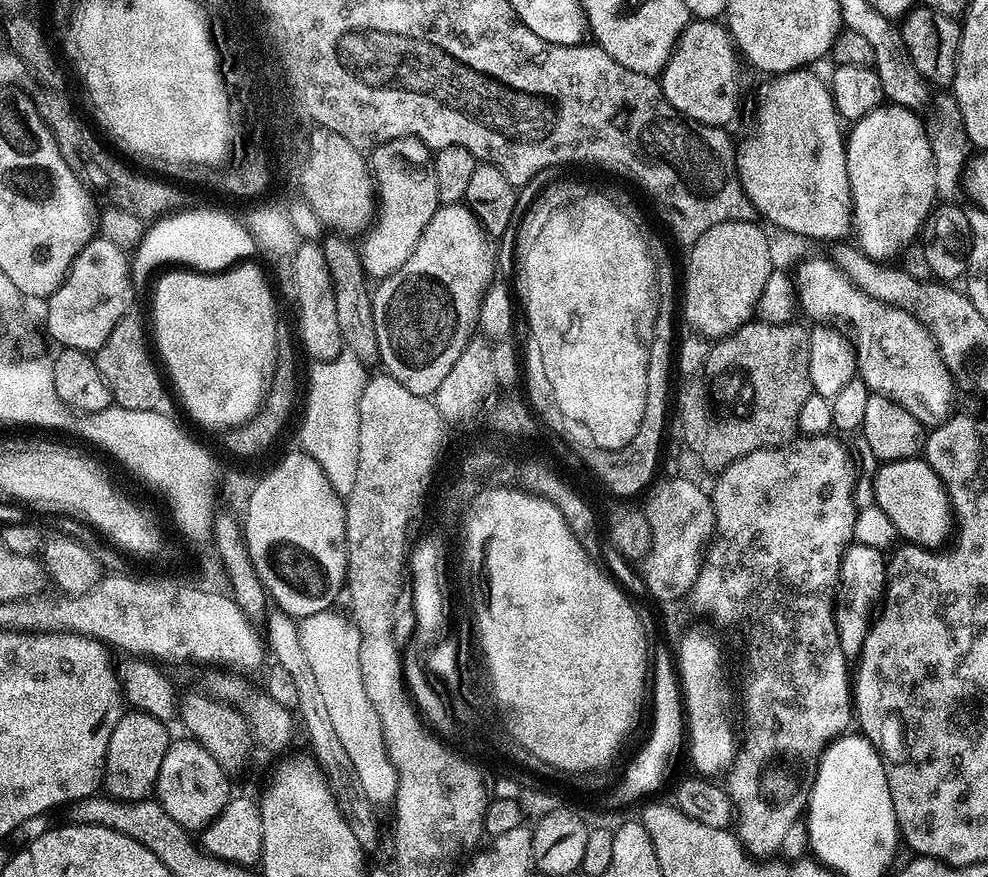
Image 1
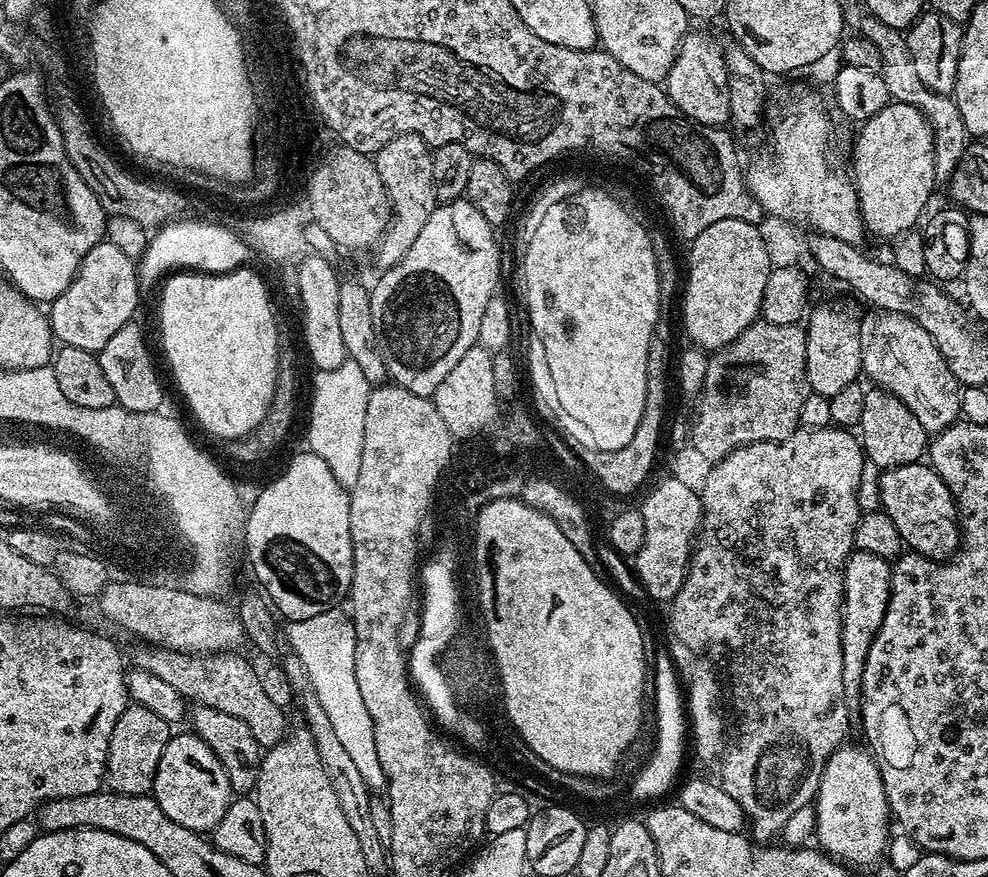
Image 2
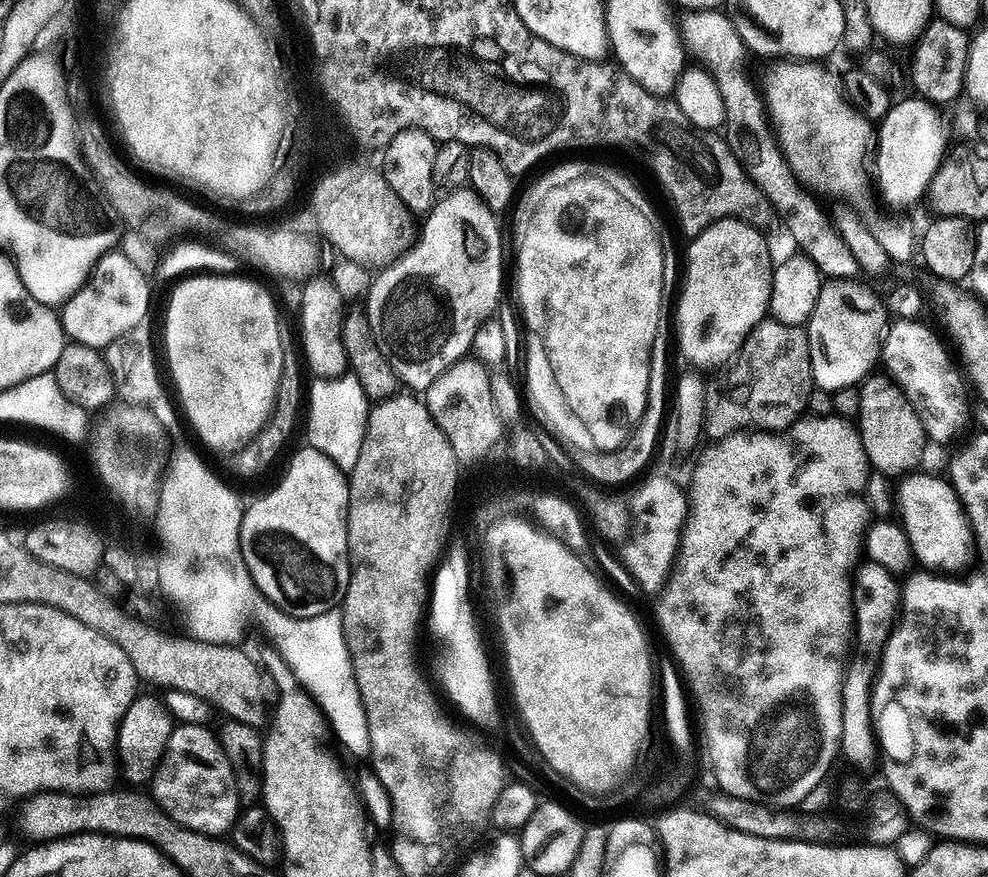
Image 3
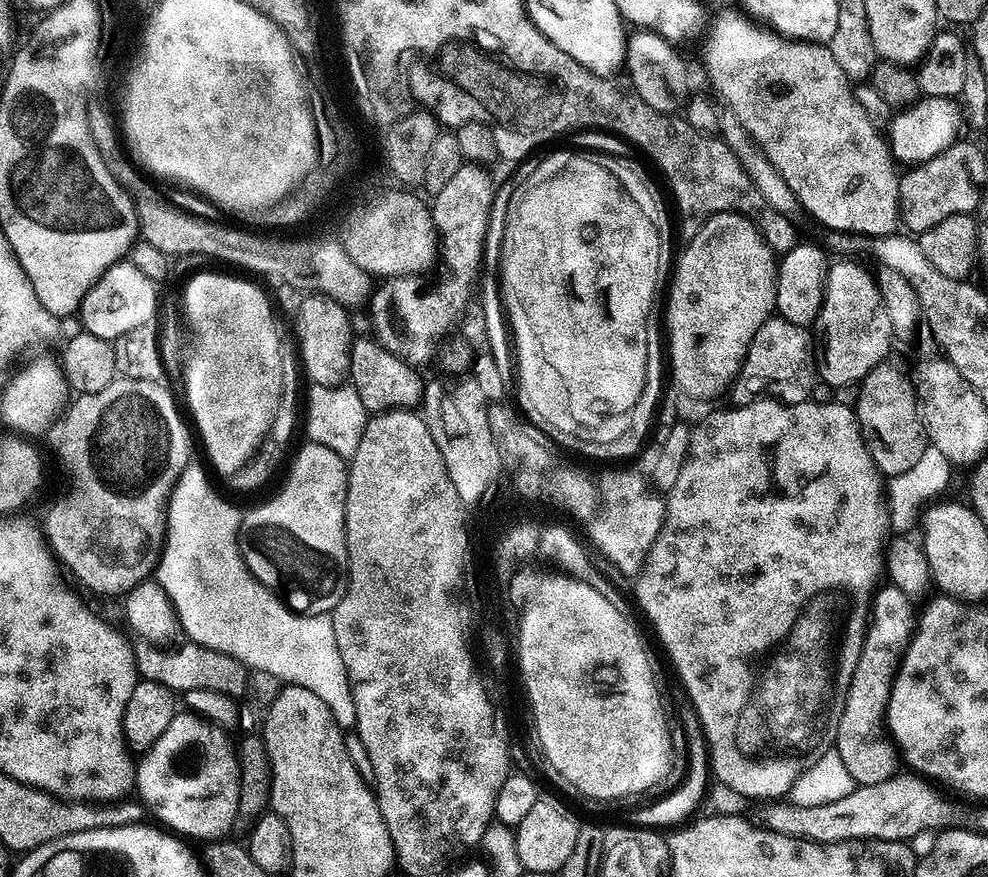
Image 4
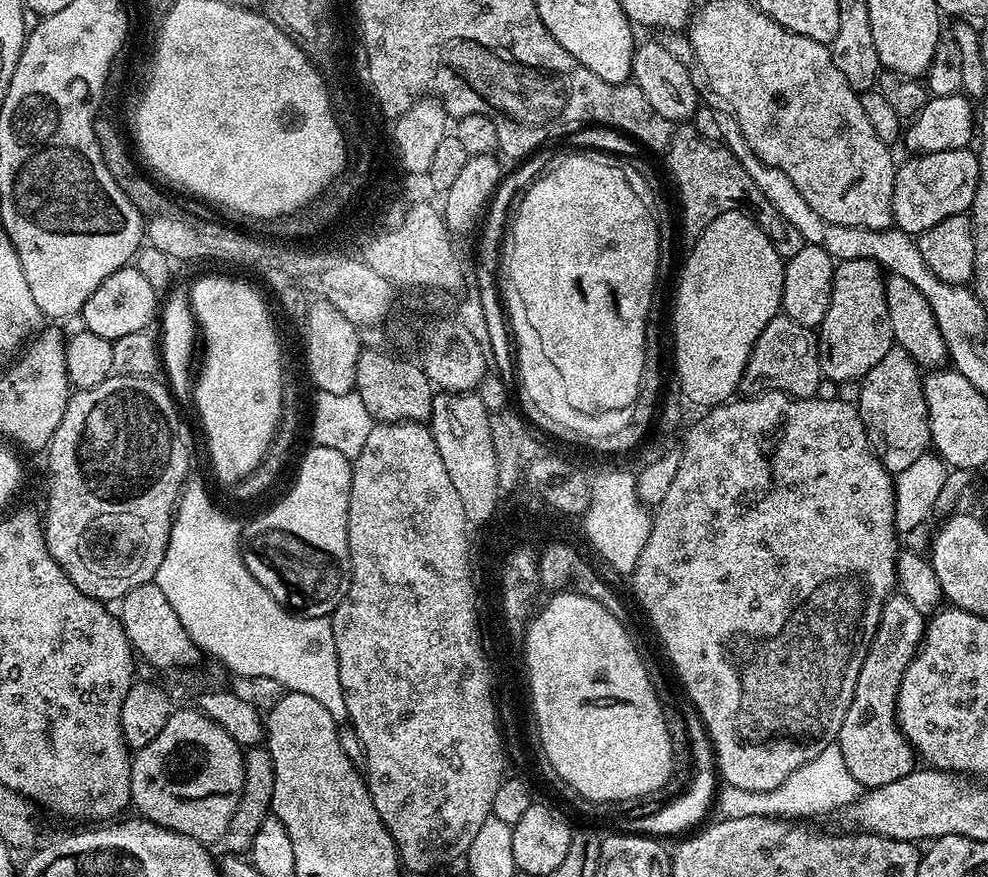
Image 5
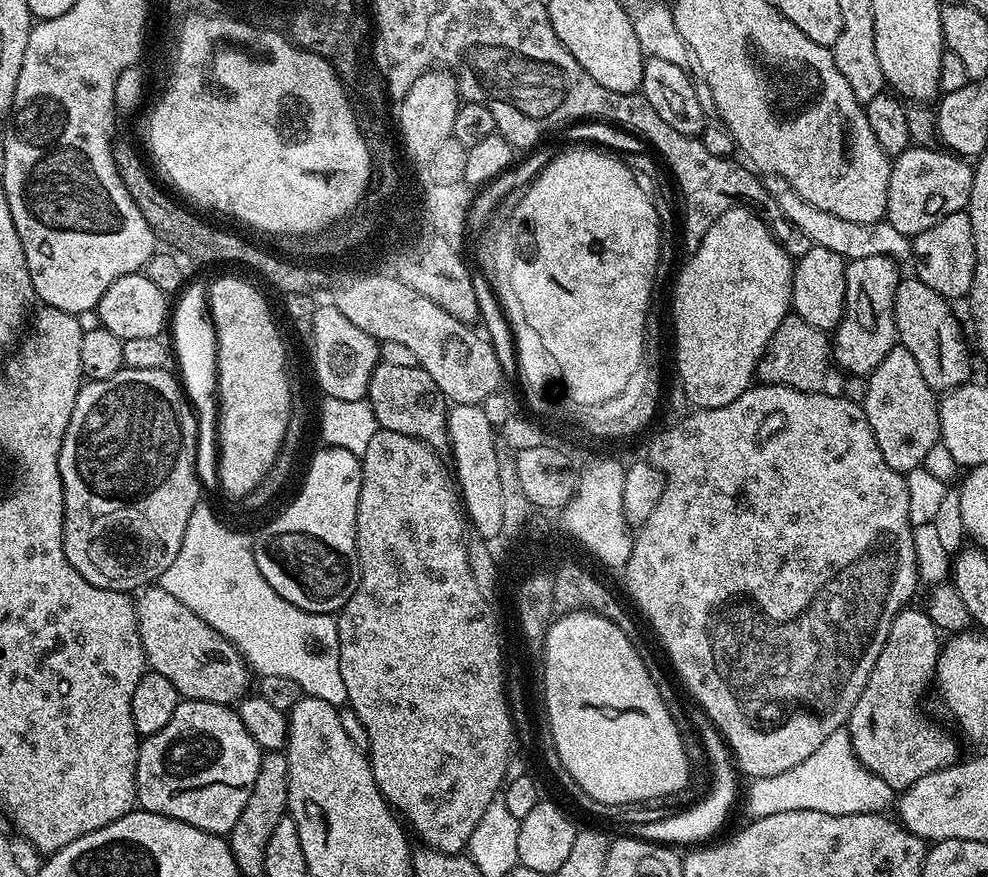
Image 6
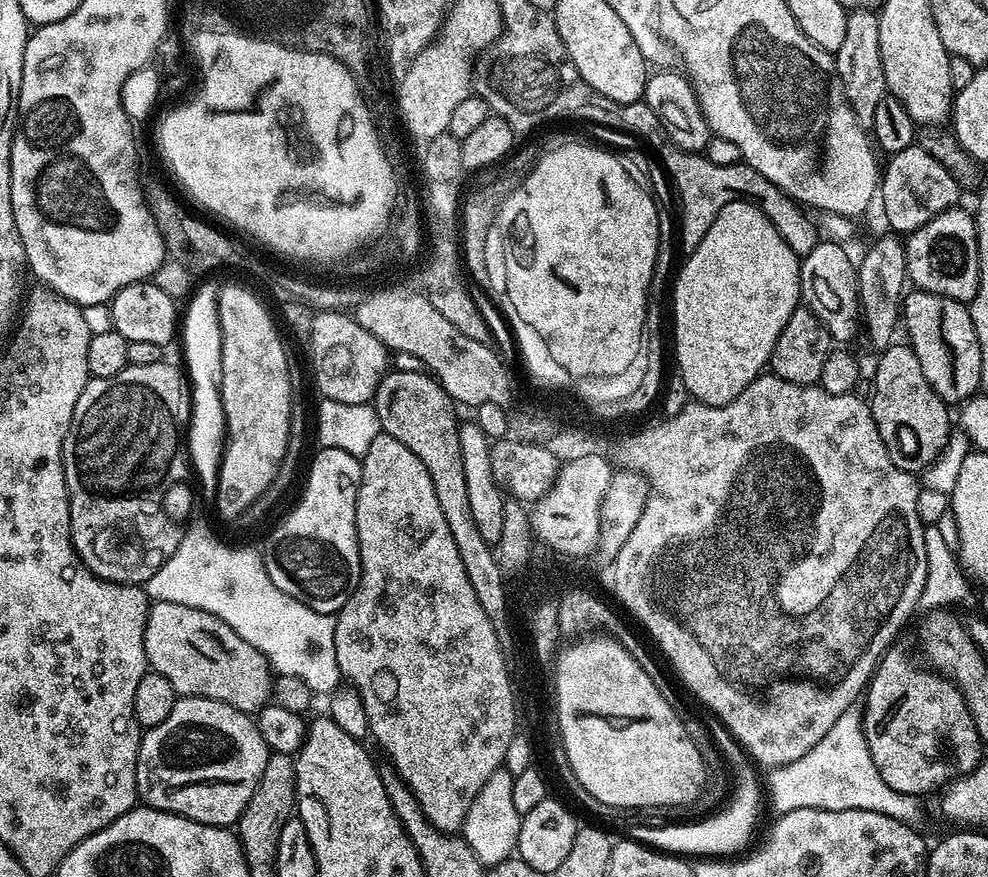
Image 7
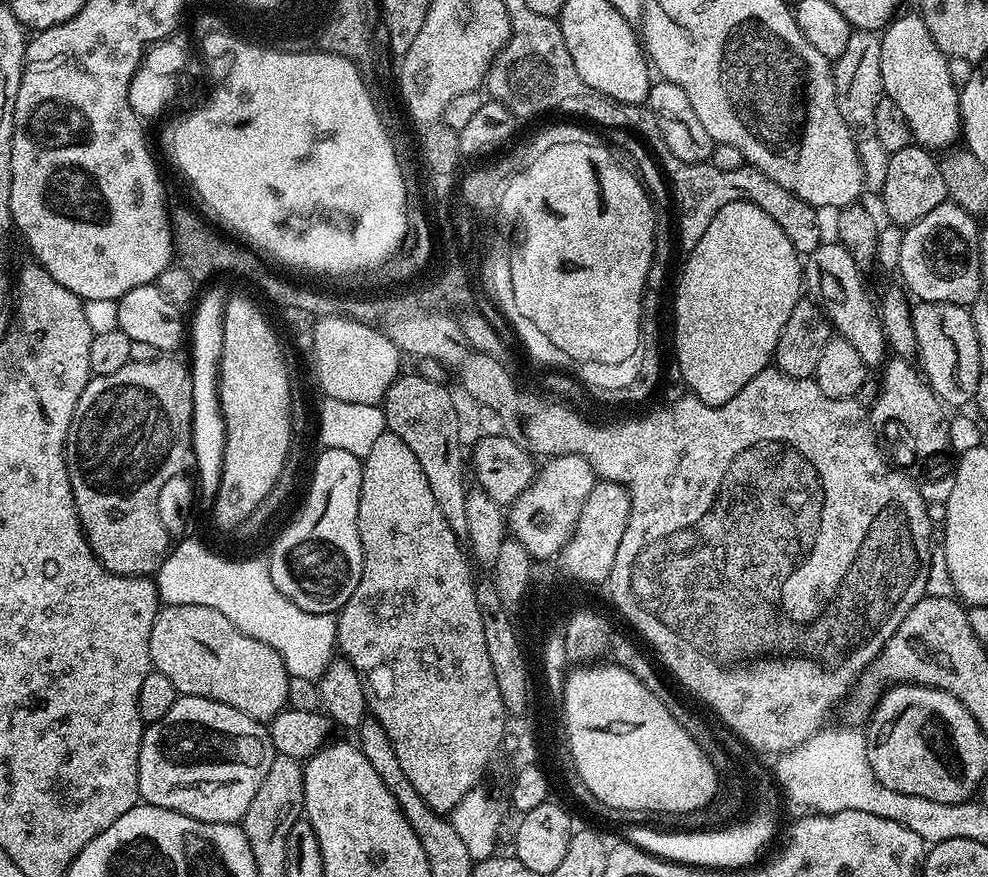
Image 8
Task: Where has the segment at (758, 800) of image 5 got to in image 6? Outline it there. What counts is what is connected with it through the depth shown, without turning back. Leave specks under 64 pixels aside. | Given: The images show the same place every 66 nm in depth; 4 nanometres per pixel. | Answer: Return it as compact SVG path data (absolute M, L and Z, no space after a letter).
M847 731L830 734L806 762L798 762L790 770L777 776L758 776L742 796L744 812L748 818L757 820L770 814L782 814L782 810L818 810L822 814L862 814L878 812L881 814L893 807L894 790L882 778L875 776L856 756Z

